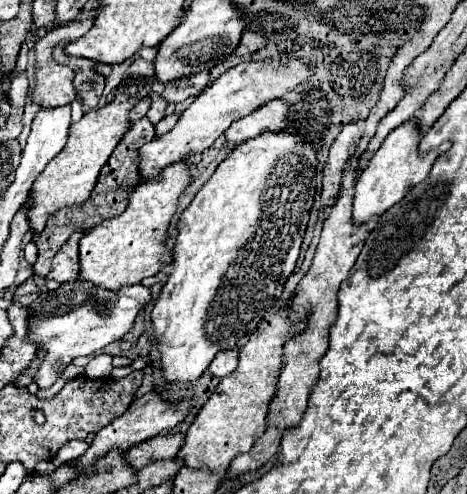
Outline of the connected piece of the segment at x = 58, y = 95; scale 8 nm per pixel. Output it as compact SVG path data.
M89 12L87 18L77 18L77 20L71 20L71 22L67 22L67 24L61 24L61 26L49 30L49 32L35 44L35 56L37 56L35 80L37 80L37 90L35 90L33 100L35 100L37 104L47 106L47 108L55 108L55 106L71 104L71 102L77 98L77 92L75 92L75 88L73 88L75 72L73 72L69 66L61 66L59 62L53 60L53 48L59 46L59 44L69 44L69 42L81 38L81 36L93 26L93 20L95 20L95 12Z

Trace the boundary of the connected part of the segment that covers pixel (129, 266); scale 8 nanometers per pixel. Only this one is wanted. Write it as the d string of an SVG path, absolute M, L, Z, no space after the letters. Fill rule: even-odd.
M175 162L161 172L159 180L145 182L133 192L129 208L117 216L101 222L93 232L85 232L79 242L81 252L81 280L89 280L107 290L119 290L121 286L131 286L143 278L155 276L161 264L173 262L173 252L167 246L167 230L177 212L177 202L181 192L191 184L193 172L187 162Z

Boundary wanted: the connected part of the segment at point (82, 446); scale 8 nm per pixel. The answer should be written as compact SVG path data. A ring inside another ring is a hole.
M71 440L71 442L67 442L67 444L59 450L59 454L53 458L53 464L55 464L57 468L63 466L63 464L71 464L73 460L81 458L81 456L87 452L87 448L89 448L87 442L83 442L83 440Z

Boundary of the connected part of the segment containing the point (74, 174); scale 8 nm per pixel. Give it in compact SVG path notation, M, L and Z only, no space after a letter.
M135 60L131 68L133 70L123 78L123 84L117 88L117 96L113 98L111 104L103 108L93 108L79 122L71 124L71 134L65 148L45 166L45 170L33 182L33 188L29 194L33 198L33 206L29 210L29 222L31 222L33 232L41 232L49 216L59 212L61 208L79 206L89 200L101 168L105 166L111 152L115 150L115 146L119 144L119 140L125 136L125 132L131 126L129 122L131 108L141 98L147 98L153 92L153 82L155 82L153 62Z

